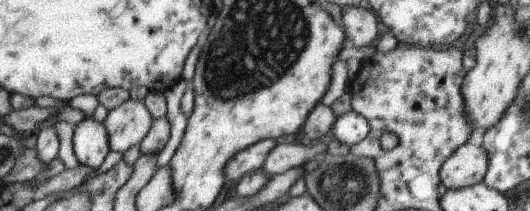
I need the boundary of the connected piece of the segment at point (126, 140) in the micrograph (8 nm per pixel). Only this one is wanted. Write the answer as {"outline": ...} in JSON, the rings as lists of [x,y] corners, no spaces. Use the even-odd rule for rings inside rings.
{"outline":[[[127,100],[109,110],[102,122],[107,129],[110,151],[123,153],[133,145],[139,145],[149,130],[154,118],[143,101]]]}

